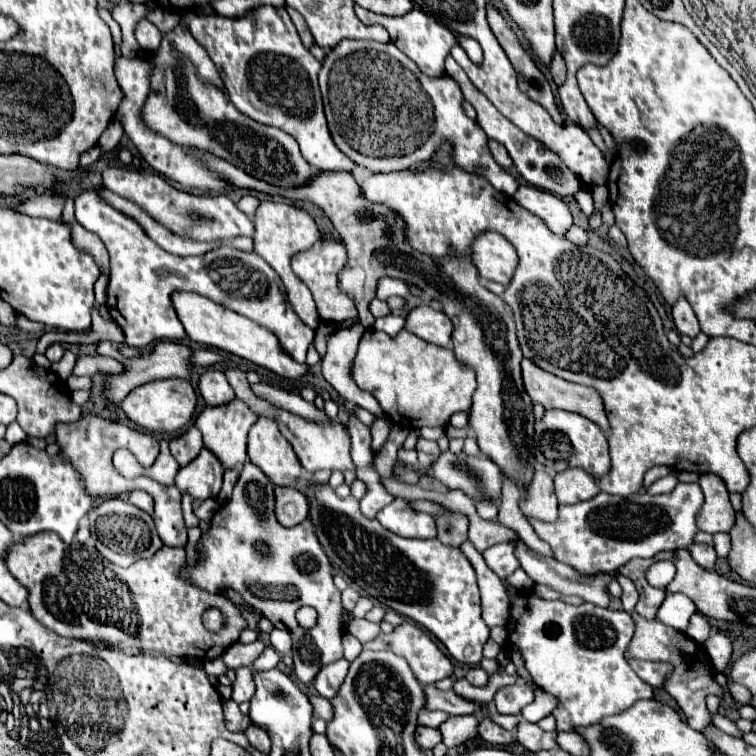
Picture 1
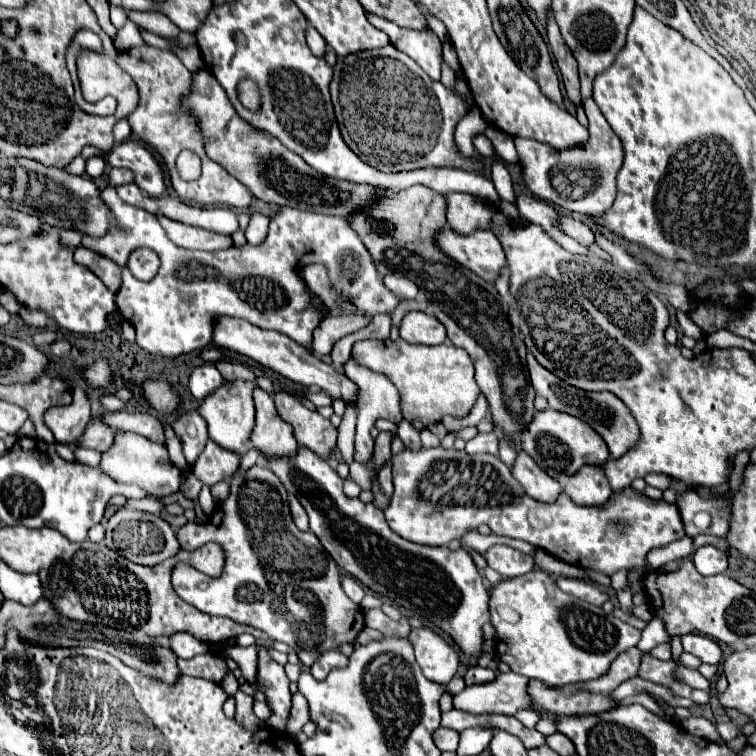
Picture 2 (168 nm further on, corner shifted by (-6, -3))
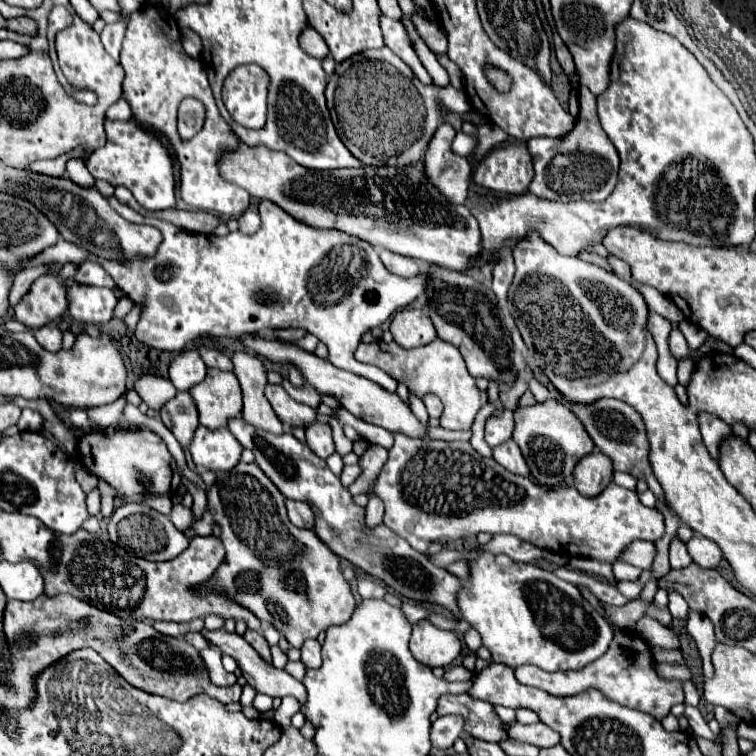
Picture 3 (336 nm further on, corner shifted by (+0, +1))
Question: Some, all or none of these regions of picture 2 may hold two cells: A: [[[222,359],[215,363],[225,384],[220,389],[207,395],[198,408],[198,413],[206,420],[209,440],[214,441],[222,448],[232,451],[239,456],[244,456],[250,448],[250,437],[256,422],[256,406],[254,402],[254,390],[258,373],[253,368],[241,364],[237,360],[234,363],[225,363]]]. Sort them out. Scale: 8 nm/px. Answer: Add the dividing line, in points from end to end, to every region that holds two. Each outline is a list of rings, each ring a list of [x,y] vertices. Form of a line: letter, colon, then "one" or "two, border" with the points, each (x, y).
A: two, border (253, 381), (251, 379), (238, 379), (225, 382)

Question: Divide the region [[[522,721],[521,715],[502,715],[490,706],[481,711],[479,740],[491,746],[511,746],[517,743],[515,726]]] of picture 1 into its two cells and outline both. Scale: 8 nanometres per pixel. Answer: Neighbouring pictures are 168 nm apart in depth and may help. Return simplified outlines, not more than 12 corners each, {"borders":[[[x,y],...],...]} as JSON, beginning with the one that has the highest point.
{"borders":[[[490,706],[481,711],[479,740],[491,746],[517,743],[515,733],[489,720]],[[490,707],[489,720],[514,732],[521,715],[502,715]]]}

